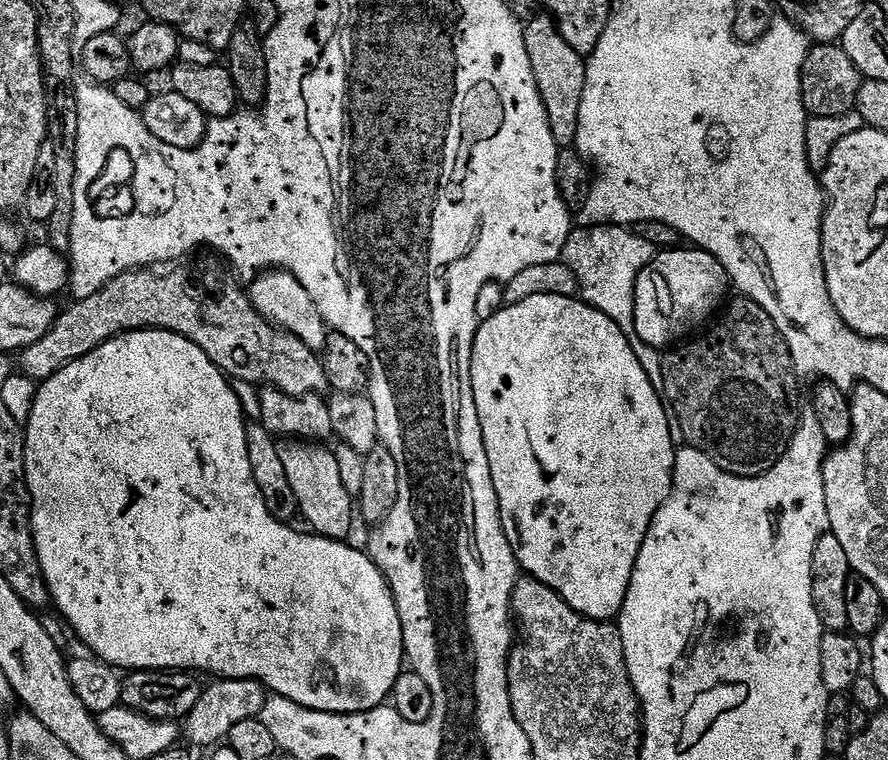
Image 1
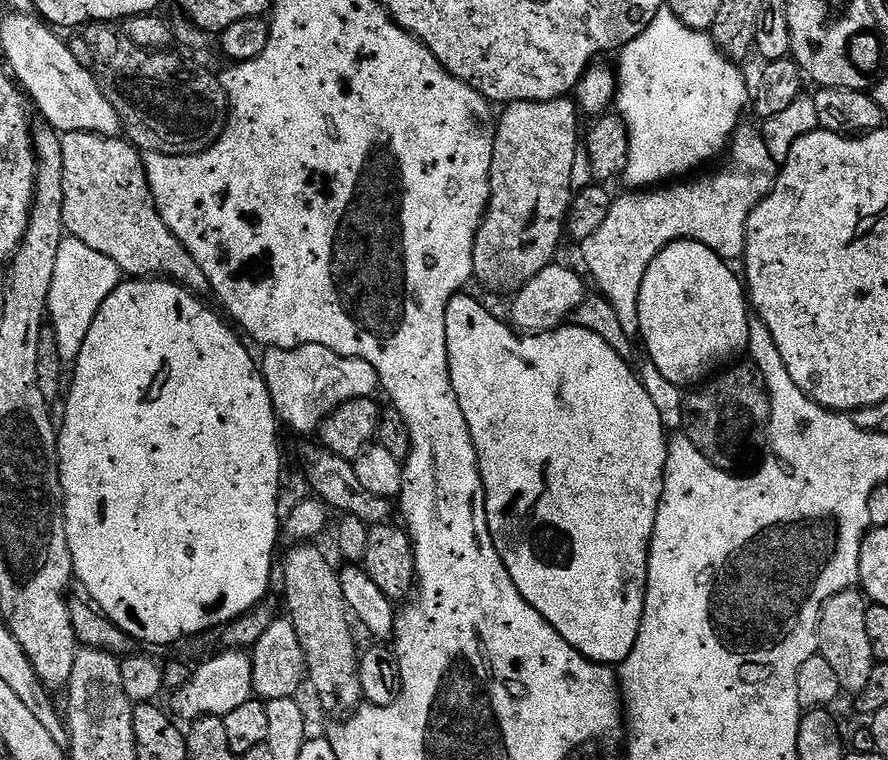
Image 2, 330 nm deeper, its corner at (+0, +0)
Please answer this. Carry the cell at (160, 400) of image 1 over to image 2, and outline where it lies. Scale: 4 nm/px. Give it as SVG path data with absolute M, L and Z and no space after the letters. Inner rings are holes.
M128 278L112 291L110 298L102 302L94 322L90 326L90 334L86 334L86 342L82 342L82 354L74 361L76 368L72 372L72 385L66 388L66 399L64 404L64 421L58 424L58 439L56 442L56 455L60 462L60 490L64 498L64 521L66 522L66 542L70 546L72 555L72 570L78 584L81 584L88 593L87 599L100 613L114 626L122 629L133 641L141 640L144 644L176 644L187 636L200 636L211 628L223 629L232 620L237 620L242 614L246 614L255 604L260 603L265 596L269 595L272 584L272 559L276 556L276 539L282 536L282 511L280 512L280 436L276 433L278 421L276 411L270 398L270 390L264 381L264 373L260 371L257 357L248 353L248 348L243 344L241 333L219 311L207 308L197 293L189 292L181 284L167 278Z

